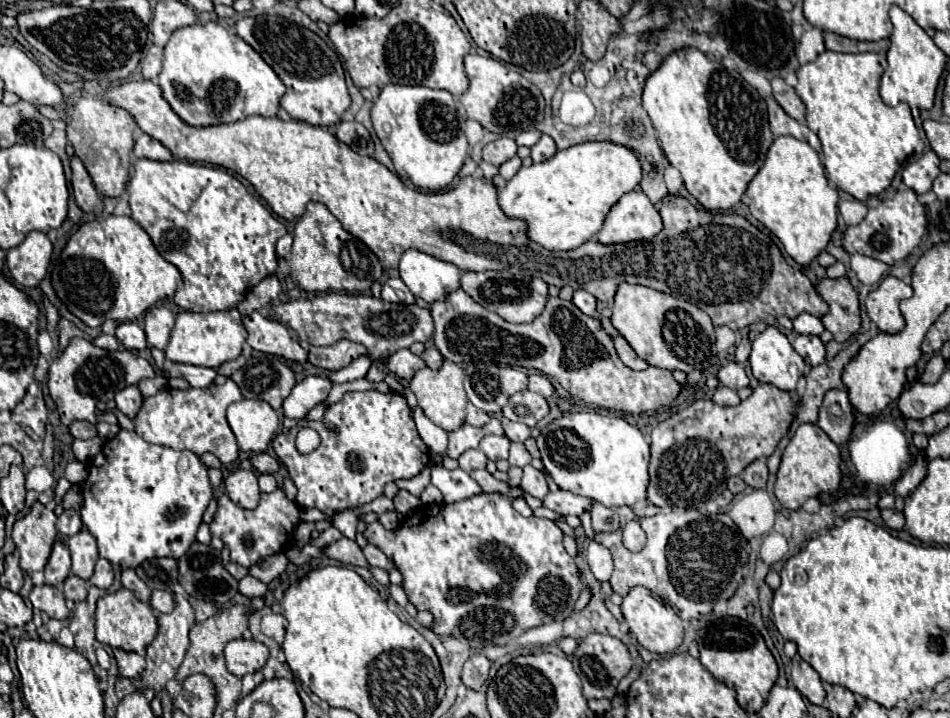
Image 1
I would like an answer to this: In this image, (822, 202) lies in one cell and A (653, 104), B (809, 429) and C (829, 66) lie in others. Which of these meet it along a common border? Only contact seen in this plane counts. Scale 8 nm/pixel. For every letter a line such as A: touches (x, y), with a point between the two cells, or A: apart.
A: touches (757, 170)
B: apart
C: touches (825, 174)

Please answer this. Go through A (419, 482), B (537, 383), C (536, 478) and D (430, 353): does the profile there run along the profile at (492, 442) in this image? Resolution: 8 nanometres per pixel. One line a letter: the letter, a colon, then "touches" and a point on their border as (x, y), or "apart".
A: apart
B: apart
C: apart
D: apart

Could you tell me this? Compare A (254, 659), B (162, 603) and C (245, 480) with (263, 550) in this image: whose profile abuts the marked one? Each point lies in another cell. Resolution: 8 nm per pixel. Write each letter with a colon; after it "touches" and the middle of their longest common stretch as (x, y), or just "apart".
A: apart
B: apart
C: touches (241, 506)

